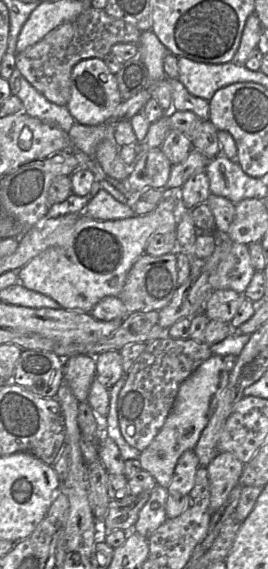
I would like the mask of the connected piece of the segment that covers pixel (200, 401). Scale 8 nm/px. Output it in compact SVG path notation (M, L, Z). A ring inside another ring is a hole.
M212 355L180 385L172 409L164 425L150 445L139 454L139 463L149 472L156 484L167 489L173 478L178 459L187 450L194 449L208 423L211 400L219 388L227 384L229 372L224 367L223 357Z

